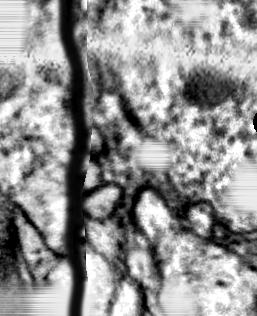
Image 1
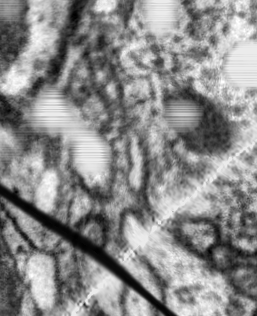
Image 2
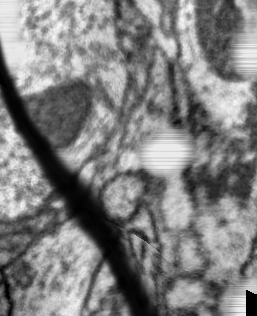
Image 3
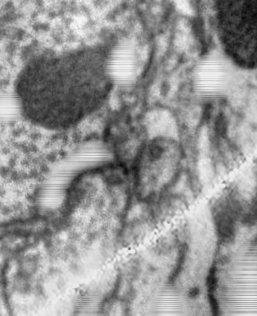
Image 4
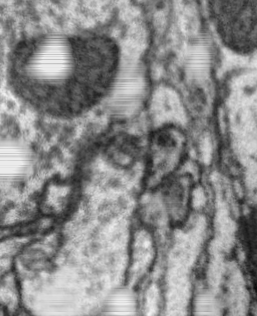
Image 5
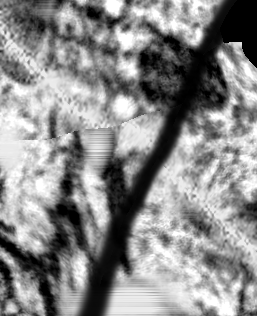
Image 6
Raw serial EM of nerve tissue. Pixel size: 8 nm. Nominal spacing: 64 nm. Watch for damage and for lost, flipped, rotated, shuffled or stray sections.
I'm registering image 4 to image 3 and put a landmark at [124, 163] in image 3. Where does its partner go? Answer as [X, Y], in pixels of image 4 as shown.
[157, 126]

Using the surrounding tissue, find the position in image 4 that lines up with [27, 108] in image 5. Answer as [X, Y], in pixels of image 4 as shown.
[27, 123]

